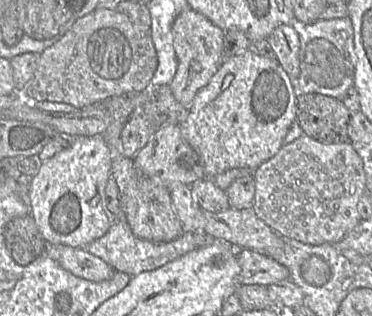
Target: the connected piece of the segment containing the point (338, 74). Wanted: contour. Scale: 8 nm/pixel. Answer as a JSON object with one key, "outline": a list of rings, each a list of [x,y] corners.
{"outline":[[[295,18],[291,24],[300,38],[300,73],[295,81],[296,93],[319,93],[342,98],[353,86],[356,55],[354,51],[354,31],[350,18],[319,19],[304,24]]]}

